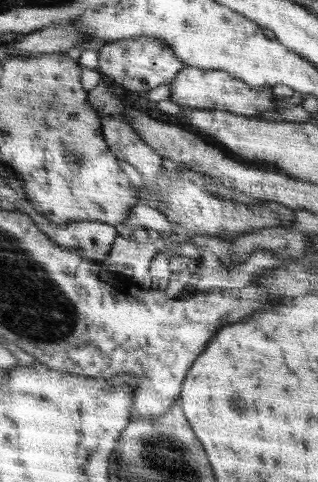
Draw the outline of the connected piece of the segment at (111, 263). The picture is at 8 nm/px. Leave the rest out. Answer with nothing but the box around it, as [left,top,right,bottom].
[102,234,159,288]

